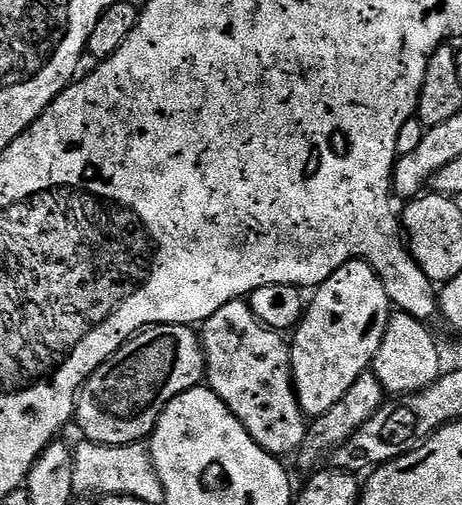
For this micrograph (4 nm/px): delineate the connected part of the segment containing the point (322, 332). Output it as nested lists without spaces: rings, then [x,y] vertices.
[[[348,261],[331,275],[321,285],[312,290],[313,301],[308,302],[307,308],[301,314],[301,322],[291,333],[289,354],[293,368],[293,386],[299,399],[299,407],[305,412],[306,418],[322,417],[372,366],[375,355],[379,351],[379,343],[383,343],[383,331],[387,331],[391,306],[389,296],[379,279],[379,275],[365,261]]]

